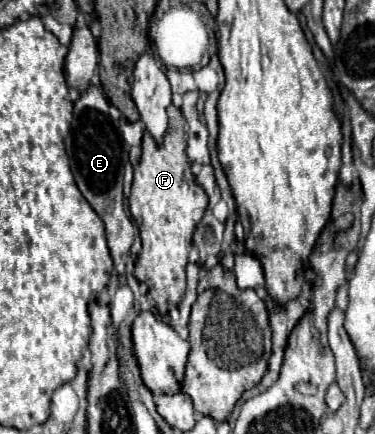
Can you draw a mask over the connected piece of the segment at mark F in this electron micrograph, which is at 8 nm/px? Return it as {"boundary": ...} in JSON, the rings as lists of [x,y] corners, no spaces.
{"boundary":[[[173,104],[167,108],[167,112],[169,128],[161,144],[157,144],[153,136],[149,136],[149,132],[143,134],[143,154],[139,166],[135,168],[129,194],[129,210],[139,226],[143,242],[143,250],[139,252],[135,262],[135,278],[149,286],[149,294],[153,296],[161,316],[165,316],[169,308],[177,306],[185,294],[185,266],[193,228],[199,224],[207,208],[207,194],[197,184],[185,154],[185,118]]]}

